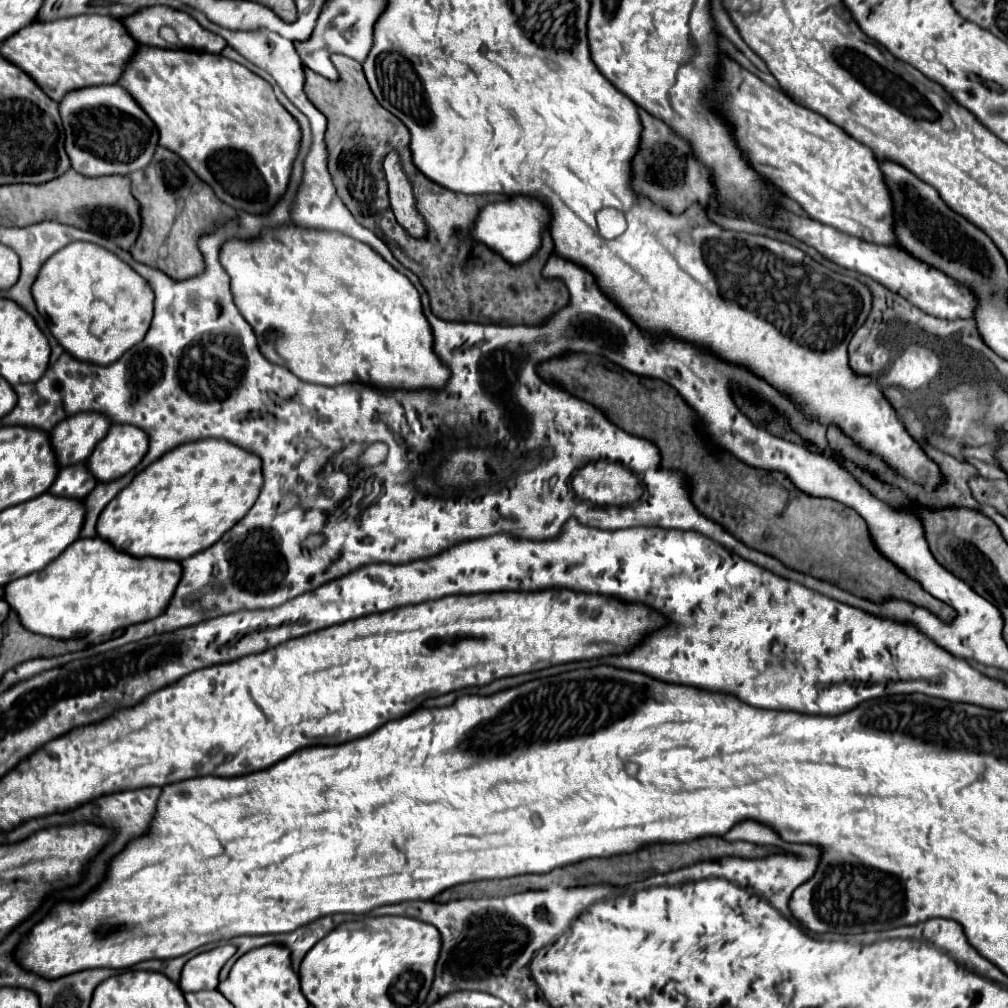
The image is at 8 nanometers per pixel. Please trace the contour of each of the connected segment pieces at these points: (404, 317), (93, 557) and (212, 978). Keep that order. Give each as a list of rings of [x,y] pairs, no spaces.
[[[284,226],[280,230],[264,230],[258,240],[250,240],[250,242],[230,240],[230,242],[226,242],[222,246],[220,262],[232,280],[234,304],[238,306],[238,310],[246,318],[246,322],[252,326],[252,330],[258,338],[258,348],[264,354],[264,358],[270,360],[272,364],[280,364],[280,366],[288,368],[300,380],[310,382],[310,384],[322,384],[322,386],[360,382],[360,384],[376,386],[384,392],[388,392],[388,390],[404,390],[404,392],[408,392],[408,390],[432,390],[432,392],[440,392],[446,386],[446,380],[450,380],[450,368],[446,368],[446,364],[442,364],[442,360],[438,360],[438,356],[434,356],[434,334],[430,332],[430,322],[426,320],[426,316],[422,312],[418,290],[412,286],[412,282],[404,274],[394,270],[386,260],[382,260],[382,256],[378,256],[378,252],[374,252],[366,244],[352,240],[350,236],[344,236],[340,232],[306,230],[300,226]]]
[[[78,538],[56,560],[52,560],[42,572],[28,574],[26,578],[12,580],[4,586],[4,600],[18,614],[20,624],[40,636],[50,638],[76,638],[82,634],[112,634],[124,630],[130,624],[146,622],[162,614],[174,588],[182,576],[182,566],[174,560],[158,558],[134,558],[118,552],[110,542],[102,538]]]
[[[222,944],[208,952],[200,952],[194,958],[190,958],[180,976],[180,988],[182,992],[198,992],[198,990],[214,990],[218,986],[218,974],[222,966],[232,958],[236,952],[236,946]]]

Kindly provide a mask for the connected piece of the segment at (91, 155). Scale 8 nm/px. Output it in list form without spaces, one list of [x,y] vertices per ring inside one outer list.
[[[120,84],[66,94],[60,102],[60,116],[66,130],[66,152],[76,172],[84,176],[128,176],[150,166],[158,146],[158,128],[132,98]]]

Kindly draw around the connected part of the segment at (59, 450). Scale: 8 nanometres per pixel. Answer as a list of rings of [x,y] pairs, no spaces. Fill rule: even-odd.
[[[94,412],[74,414],[62,420],[62,424],[58,424],[58,428],[54,428],[50,434],[58,466],[64,468],[86,460],[92,454],[94,446],[106,436],[108,428],[110,420]]]

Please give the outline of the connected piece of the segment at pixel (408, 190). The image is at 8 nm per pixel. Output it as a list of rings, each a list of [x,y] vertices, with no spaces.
[[[384,162],[384,172],[390,188],[390,204],[396,214],[396,220],[412,234],[422,236],[426,232],[426,224],[418,216],[414,208],[412,186],[402,168],[396,168],[396,162]]]

